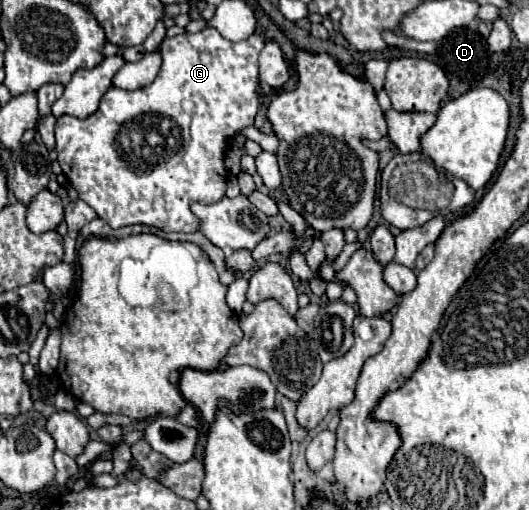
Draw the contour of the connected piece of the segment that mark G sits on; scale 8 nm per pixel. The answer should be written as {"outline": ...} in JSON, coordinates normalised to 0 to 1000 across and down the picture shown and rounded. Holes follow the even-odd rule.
{"outline":[[[384,55],[372,67],[312,75],[304,86],[308,125],[285,169],[248,180],[206,173],[191,192],[183,220],[172,227],[157,235],[138,227],[108,231],[108,318],[149,388],[210,447],[278,439],[312,455],[369,455],[376,447],[376,427],[357,412],[357,400],[403,400],[425,384],[429,333],[422,310],[429,271],[456,251],[474,247],[490,216],[486,110],[497,90],[501,78],[486,63],[444,86],[425,78],[403,55]],[[233,267],[244,267],[248,282],[233,282]]]}

